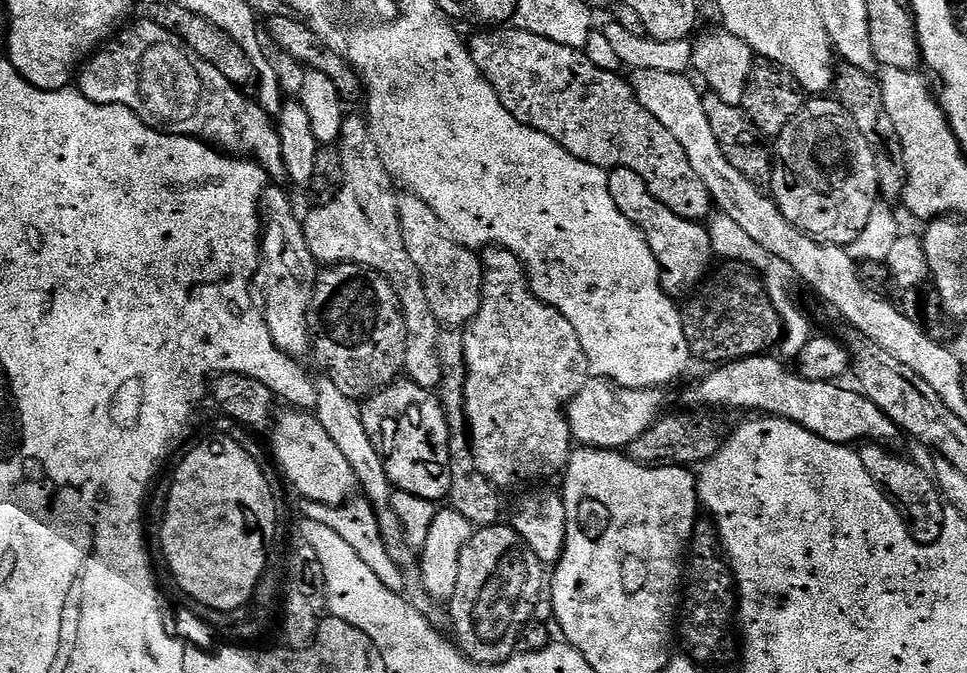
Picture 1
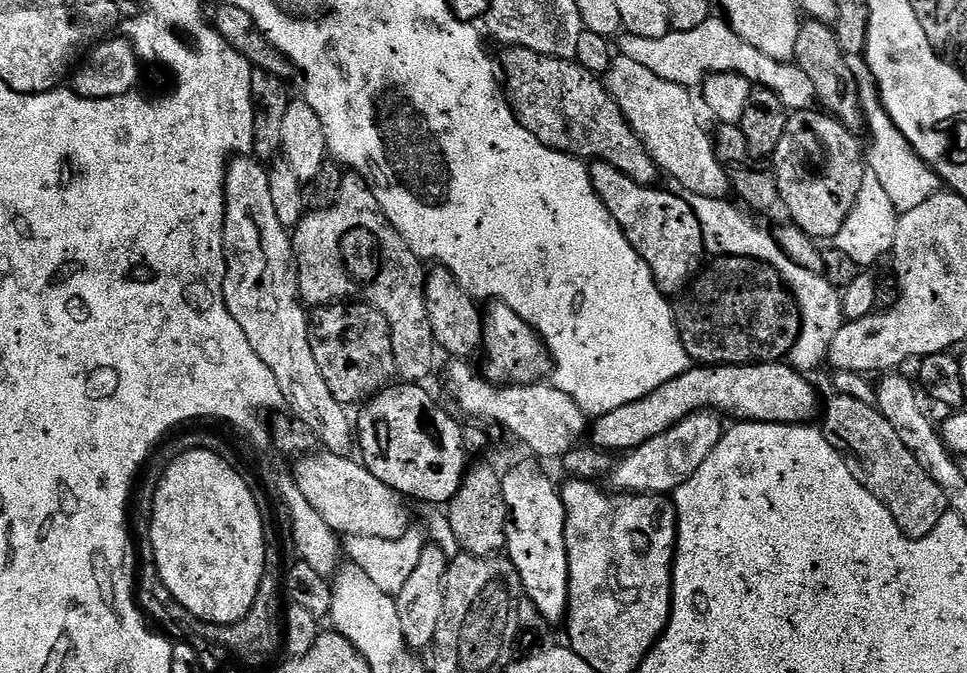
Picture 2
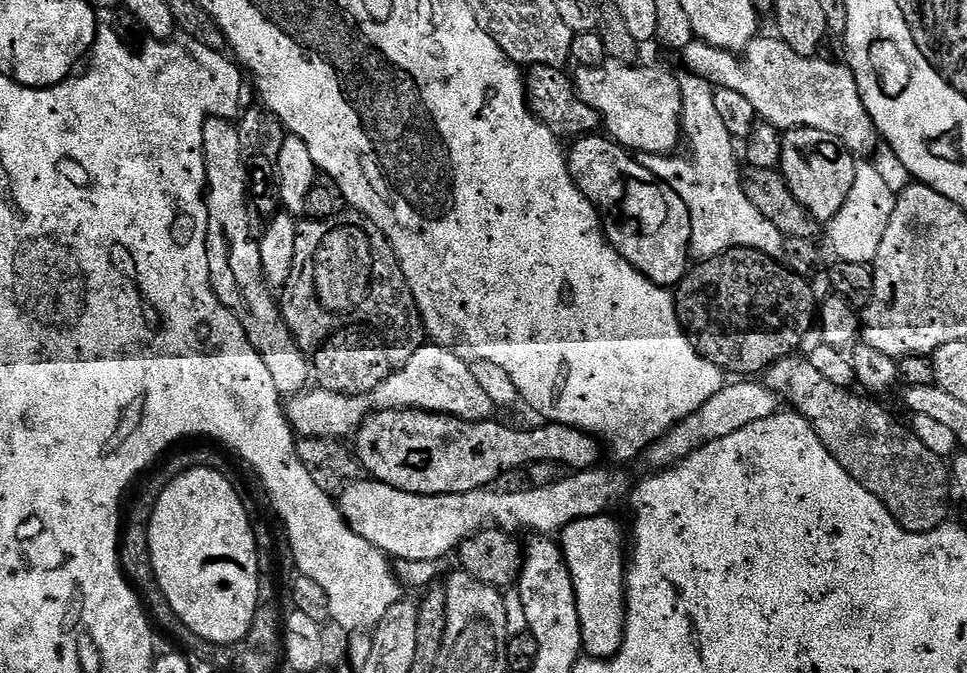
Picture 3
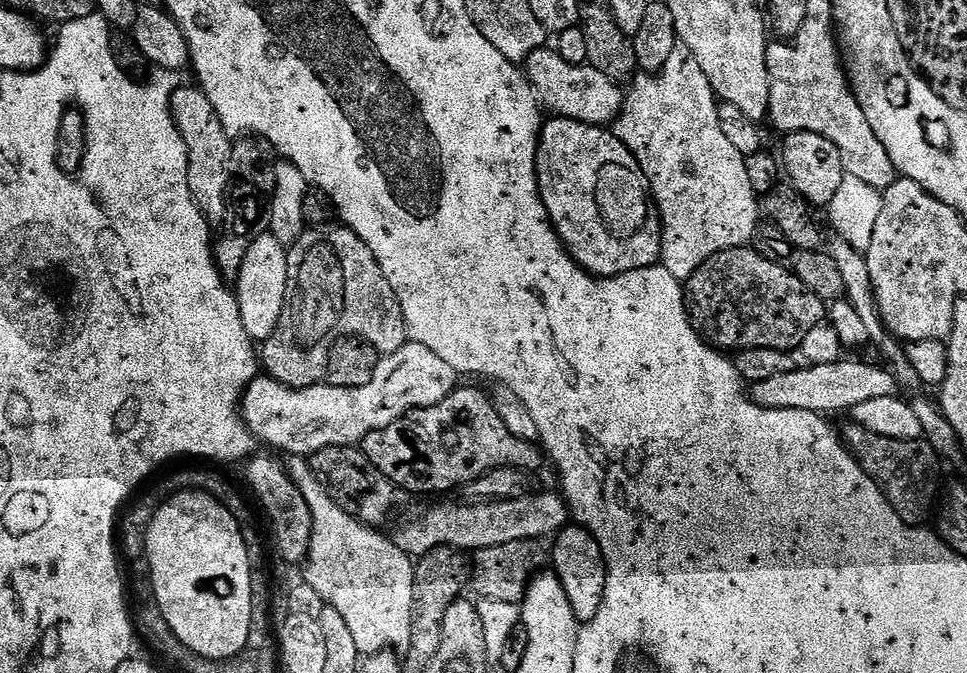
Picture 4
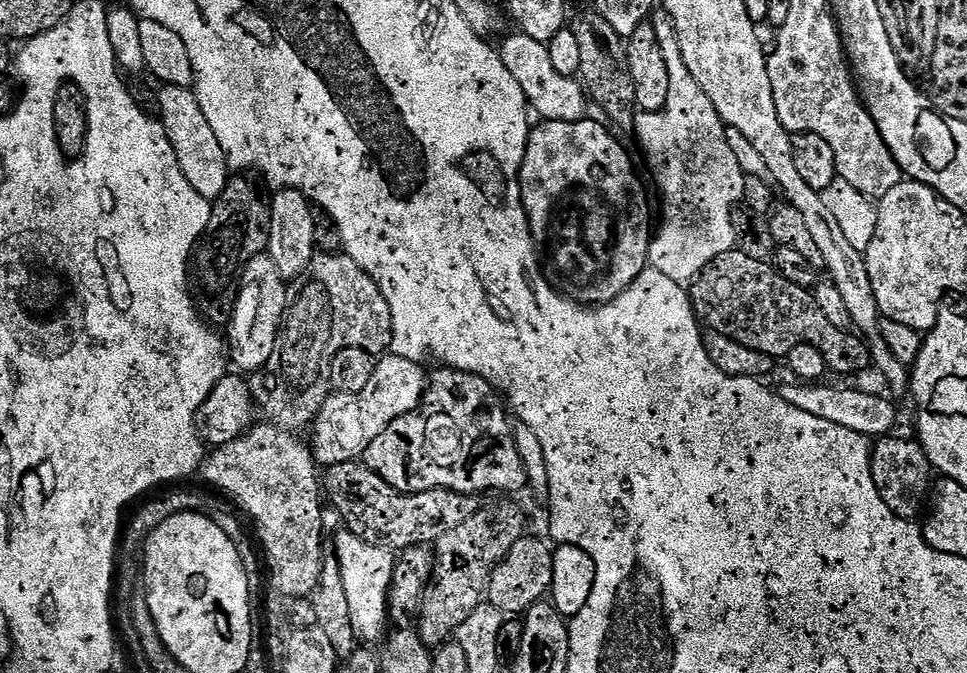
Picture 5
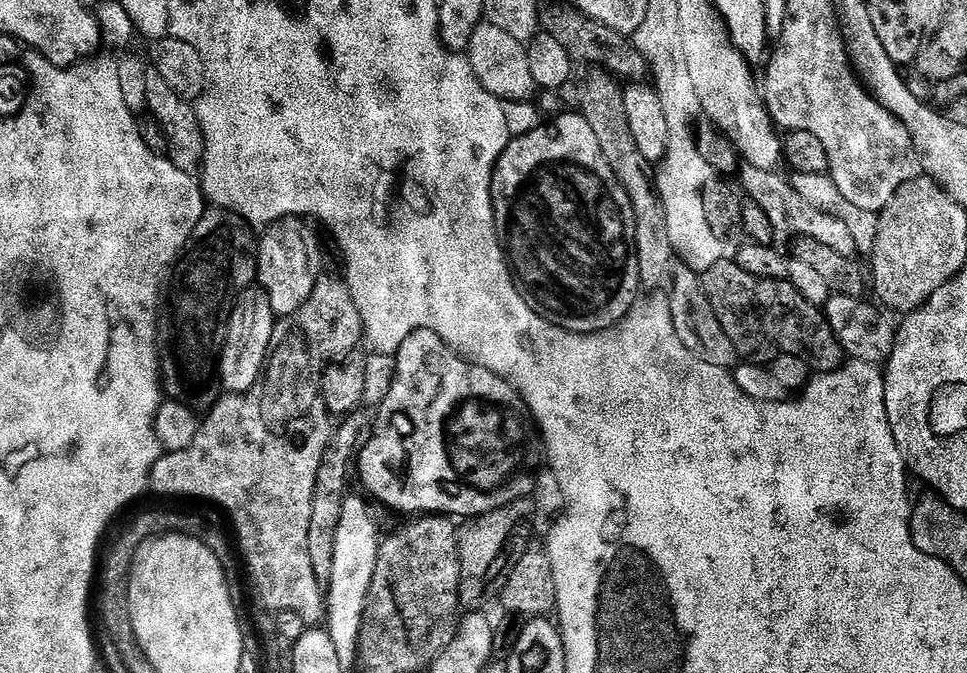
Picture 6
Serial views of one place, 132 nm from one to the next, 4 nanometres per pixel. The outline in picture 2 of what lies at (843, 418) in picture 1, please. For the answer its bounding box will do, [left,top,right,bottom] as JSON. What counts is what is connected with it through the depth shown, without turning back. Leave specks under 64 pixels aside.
[590,362,822,454]

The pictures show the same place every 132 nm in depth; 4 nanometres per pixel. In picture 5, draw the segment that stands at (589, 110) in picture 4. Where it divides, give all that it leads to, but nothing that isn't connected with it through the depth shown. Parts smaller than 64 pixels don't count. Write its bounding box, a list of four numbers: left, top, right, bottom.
[498,34,590,122]

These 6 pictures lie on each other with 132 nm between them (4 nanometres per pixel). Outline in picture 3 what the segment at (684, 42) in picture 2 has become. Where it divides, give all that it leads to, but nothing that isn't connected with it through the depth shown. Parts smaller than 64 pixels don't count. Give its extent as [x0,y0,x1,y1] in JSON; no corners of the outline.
[682,35,878,158]

